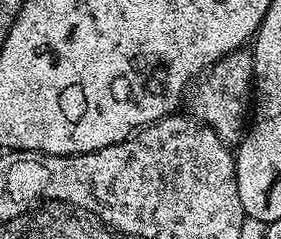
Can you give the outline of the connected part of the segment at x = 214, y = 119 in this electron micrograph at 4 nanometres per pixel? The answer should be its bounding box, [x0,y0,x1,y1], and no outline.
[188,51,254,146]

